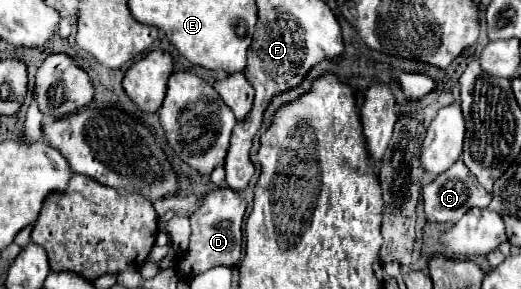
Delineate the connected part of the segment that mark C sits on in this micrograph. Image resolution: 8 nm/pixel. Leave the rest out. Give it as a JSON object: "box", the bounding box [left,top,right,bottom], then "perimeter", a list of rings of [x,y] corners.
{"box":[423,159,491,223],"perimeter":[[[459,159],[455,165],[451,165],[445,173],[441,173],[435,181],[423,187],[423,201],[425,201],[425,215],[433,217],[439,223],[457,223],[469,209],[473,207],[487,207],[491,201],[491,193],[487,193],[479,181],[469,173],[465,163]]]}

